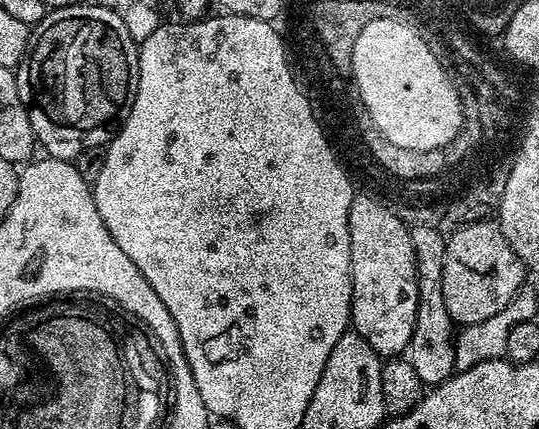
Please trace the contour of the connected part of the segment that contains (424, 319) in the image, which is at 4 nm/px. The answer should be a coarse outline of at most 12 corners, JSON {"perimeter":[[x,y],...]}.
{"perimeter":[[409,233],[419,302],[407,358],[422,385],[455,371],[443,306],[446,233]]}

